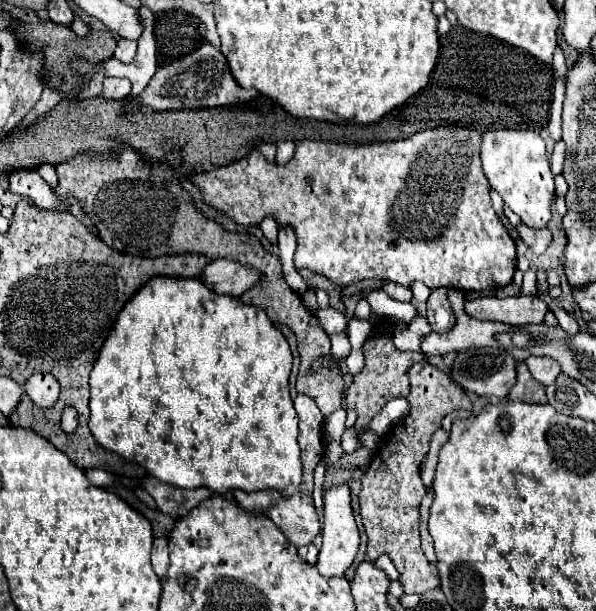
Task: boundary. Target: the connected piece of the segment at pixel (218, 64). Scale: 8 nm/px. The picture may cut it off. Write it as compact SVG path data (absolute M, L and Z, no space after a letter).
M206 42L190 56L184 56L168 66L158 68L146 90L140 96L128 96L126 100L132 100L132 104L148 104L150 108L160 108L160 110L180 110L180 108L202 108L202 106L250 104L252 100L256 100L256 96L258 96L256 90L244 90L236 84L236 80L232 80L224 54Z

